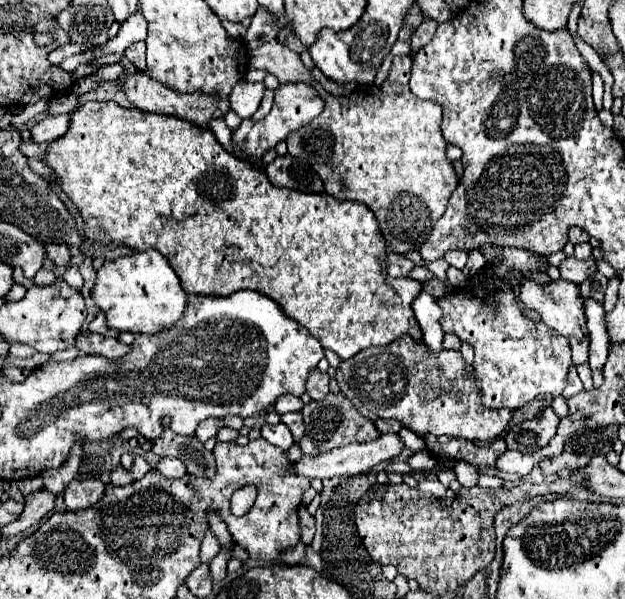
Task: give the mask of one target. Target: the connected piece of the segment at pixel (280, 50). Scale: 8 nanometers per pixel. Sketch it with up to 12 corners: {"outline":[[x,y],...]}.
{"outline":[[281,42],[249,66],[325,100],[287,150],[325,192],[375,214],[397,254],[423,244],[459,184],[441,106],[381,86],[331,96]]}

